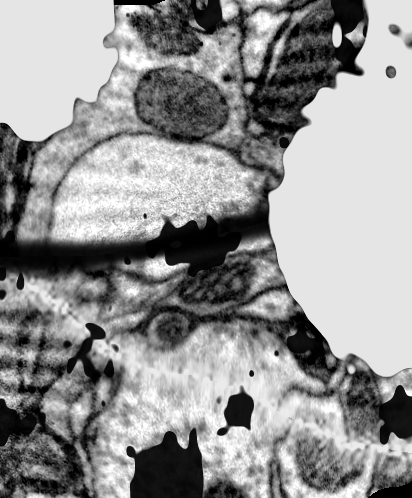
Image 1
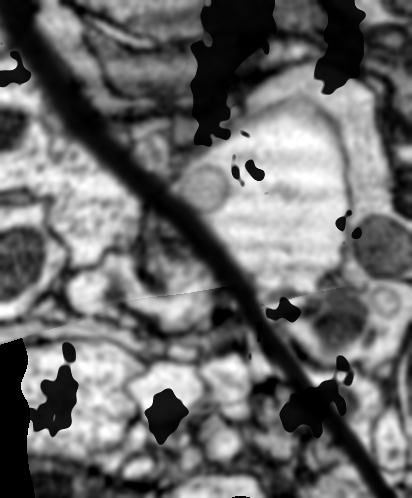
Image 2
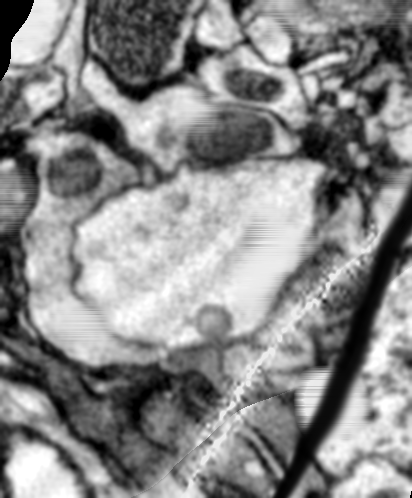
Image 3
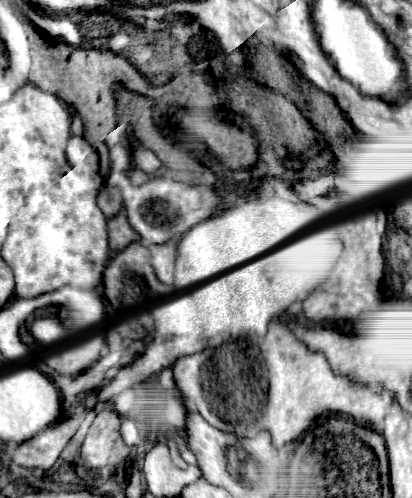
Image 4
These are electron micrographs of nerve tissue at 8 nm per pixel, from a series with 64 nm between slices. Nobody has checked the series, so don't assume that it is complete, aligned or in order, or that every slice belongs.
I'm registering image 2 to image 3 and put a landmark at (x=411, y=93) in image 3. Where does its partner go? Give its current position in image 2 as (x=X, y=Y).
(x=253, y=430)

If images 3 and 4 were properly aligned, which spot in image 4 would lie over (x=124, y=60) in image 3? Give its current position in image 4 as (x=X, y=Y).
(x=337, y=436)

